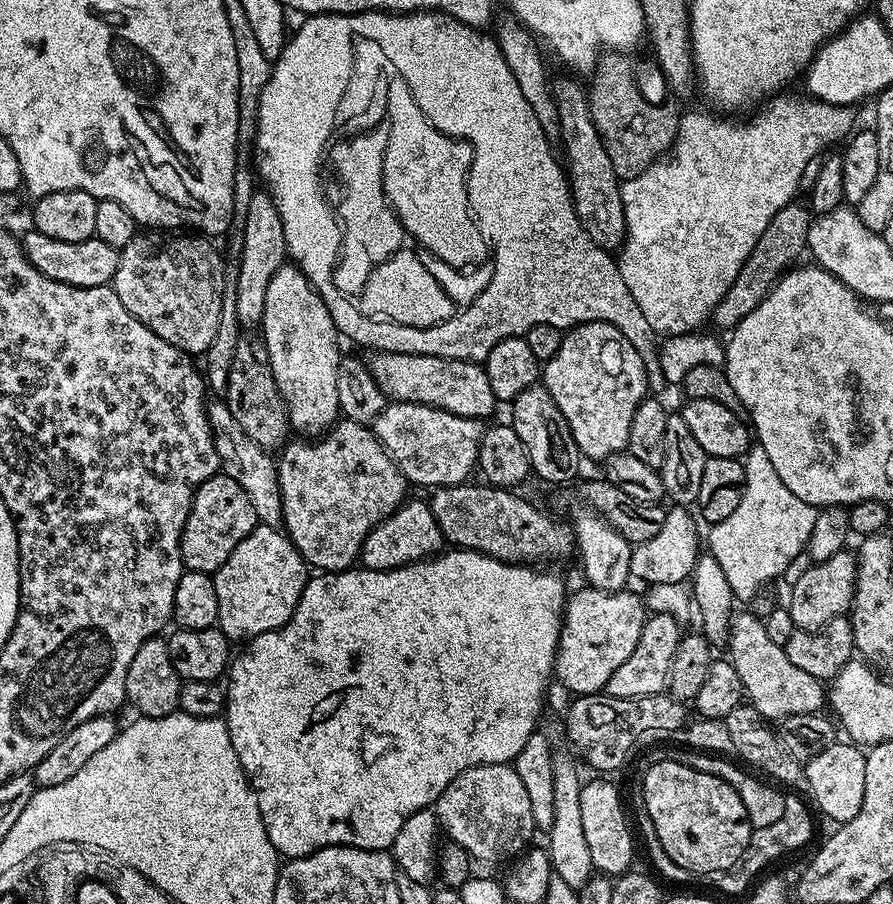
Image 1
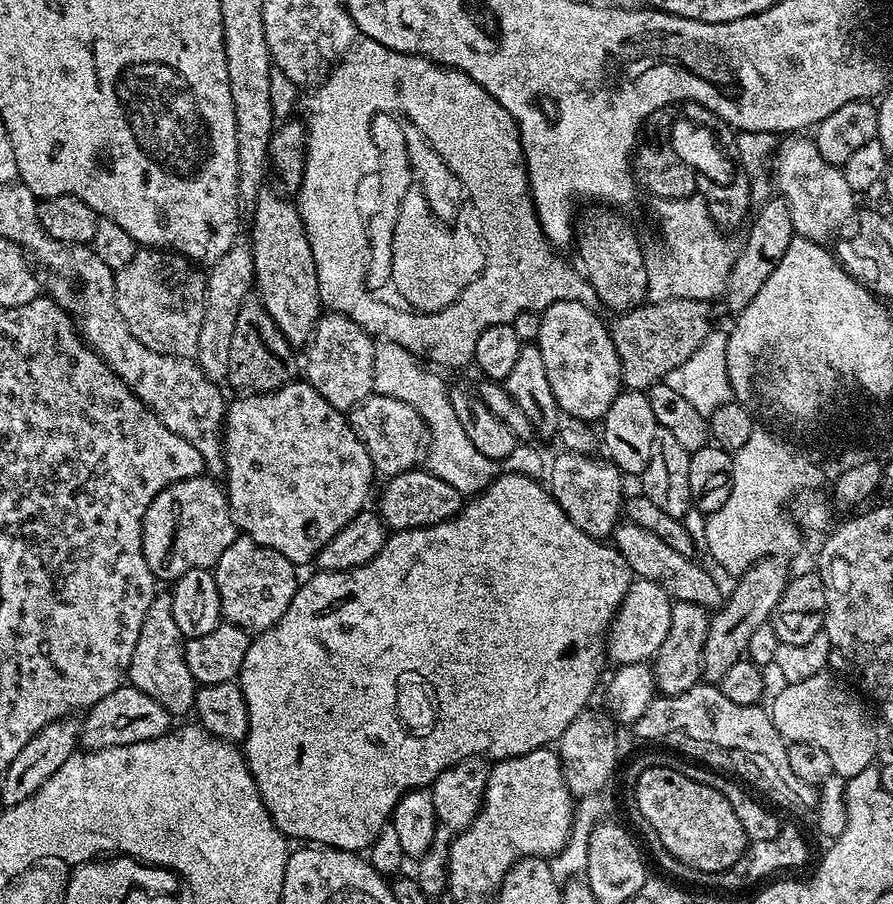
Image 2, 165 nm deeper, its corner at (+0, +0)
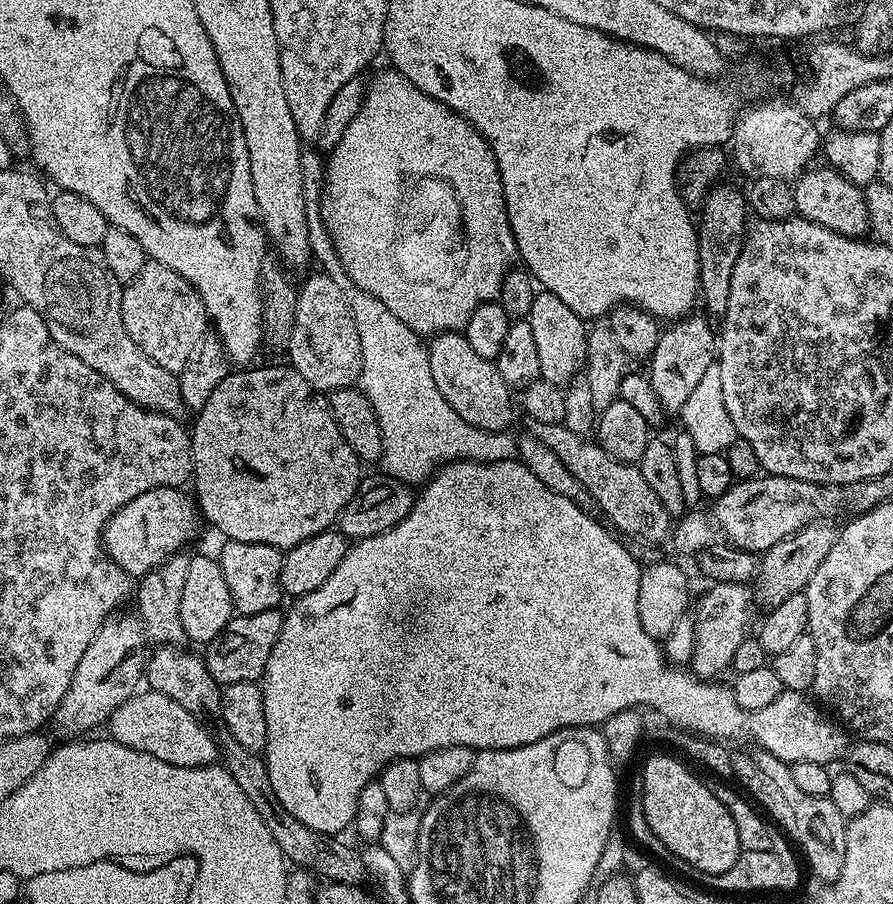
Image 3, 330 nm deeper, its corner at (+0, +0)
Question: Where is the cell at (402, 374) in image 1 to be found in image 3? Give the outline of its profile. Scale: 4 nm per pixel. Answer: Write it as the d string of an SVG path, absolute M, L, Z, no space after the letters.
M528 420L526 426L531 436L538 438L538 442L545 443L550 450L554 450L554 454L562 458L562 466L566 466L566 470L570 470L570 474L574 474L574 478L578 478L582 486L586 486L586 490L592 495L593 505L608 515L607 523L617 533L625 537L637 536L638 539L645 540L643 543L648 546L660 546L663 540L665 543L669 539L674 527L673 517L669 516L666 506L658 502L654 490L650 490L646 478L642 478L636 464L627 464L606 454L604 447L595 439L579 436L563 423L547 424Z

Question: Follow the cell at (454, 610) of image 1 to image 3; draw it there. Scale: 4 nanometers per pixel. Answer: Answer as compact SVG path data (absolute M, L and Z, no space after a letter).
M519 459L503 460L502 462L494 462L493 464L477 464L475 460L458 460L444 465L443 468L439 469L419 489L418 495L412 501L410 514L406 514L406 518L402 518L402 522L398 522L398 526L394 526L377 536L355 541L349 547L346 558L342 558L338 570L334 570L334 574L330 574L330 578L326 578L326 582L322 582L322 586L318 586L318 590L310 590L310 594L295 597L291 601L292 609L286 612L284 616L284 625L278 634L278 642L274 642L274 646L270 650L270 658L266 662L266 670L262 677L264 709L266 710L266 742L268 743L263 750L263 755L268 761L270 783L274 786L274 794L278 794L278 802L282 802L284 809L290 814L294 814L294 818L298 818L298 822L306 822L306 826L310 826L310 830L340 834L340 831L344 827L347 826L348 828L353 823L355 807L358 806L358 794L362 794L364 787L373 783L392 760L406 759L408 757L419 758L428 752L433 752L446 746L466 746L473 750L526 746L530 742L538 742L542 738L546 738L563 728L586 728L603 725L606 718L610 718L627 708L640 710L643 704L648 708L653 708L656 712L661 712L668 719L665 721L671 727L683 729L688 733L695 733L699 737L709 737L719 742L753 740L754 743L760 744L756 746L759 746L763 751L774 754L774 758L782 758L782 762L790 765L797 764L798 762L818 762L819 764L832 766L835 765L834 762L839 756L841 759L847 753L850 747L849 733L835 719L829 718L827 720L823 716L825 713L805 693L785 690L780 693L778 698L774 698L774 702L770 702L770 706L762 706L762 710L758 710L757 712L748 712L742 706L738 706L738 698L734 698L731 687L727 683L720 684L724 682L701 680L700 677L694 675L687 667L669 663L669 660L665 656L665 649L650 634L646 634L646 630L642 630L642 618L638 618L638 586L640 585L640 573L642 571L641 561L639 559L636 561L632 557L631 550L623 544L625 541L619 535L613 534L603 523L600 525L594 517L595 515L592 512L584 512L574 502L570 502L570 498L562 498L562 494L554 494L554 490L542 486L542 482L538 482L538 478L534 478L534 474L530 474L530 470L526 465L520 463Z

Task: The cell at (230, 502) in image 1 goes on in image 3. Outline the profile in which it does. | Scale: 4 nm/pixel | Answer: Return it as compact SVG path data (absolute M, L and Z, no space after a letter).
M179 487L155 488L126 502L104 523L104 551L130 578L144 576L177 552L187 549L202 525L198 505Z

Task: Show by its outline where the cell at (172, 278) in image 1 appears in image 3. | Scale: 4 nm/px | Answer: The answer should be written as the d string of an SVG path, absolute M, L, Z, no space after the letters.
M153 259L144 263L138 275L128 284L123 285L122 322L126 326L126 334L130 334L130 338L134 338L136 345L154 363L177 374L182 370L182 366L186 366L190 353L194 351L194 346L198 346L198 342L210 328L210 317L204 305L204 299L196 293L196 288L190 286L190 282L186 282L186 278L182 278L182 274L178 274L170 266Z

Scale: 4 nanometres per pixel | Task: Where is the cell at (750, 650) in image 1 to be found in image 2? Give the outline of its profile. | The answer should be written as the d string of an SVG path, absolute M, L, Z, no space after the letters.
M627 522L617 523L610 540L622 558L626 558L633 577L658 582L658 586L662 586L662 590L666 590L673 601L694 602L709 610L719 609L722 603L720 584L702 565L695 564L697 561L693 557L678 554L678 550L666 546L662 538L650 534L650 530L642 530L642 526Z

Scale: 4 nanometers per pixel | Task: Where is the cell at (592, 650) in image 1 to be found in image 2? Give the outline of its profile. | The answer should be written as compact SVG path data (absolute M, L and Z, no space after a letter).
M639 578L633 579L626 598L608 627L606 640L606 656L616 666L626 664L643 664L651 661L657 650L666 642L666 634L670 630L672 605L674 601L658 582L650 582Z

